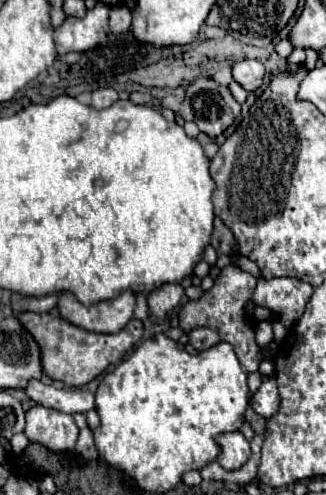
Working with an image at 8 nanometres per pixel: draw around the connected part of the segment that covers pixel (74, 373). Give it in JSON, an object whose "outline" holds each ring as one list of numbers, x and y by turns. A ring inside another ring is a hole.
{"outline":[[24,311,24,313,18,313,16,317,40,345,42,371,48,377,62,381,66,387,84,387,94,377,104,373,110,365,122,361,124,353,132,351,142,337,142,323,138,319,130,319,120,333,102,335,102,333,90,333,86,329,80,329,60,317,52,317,50,313]]}

